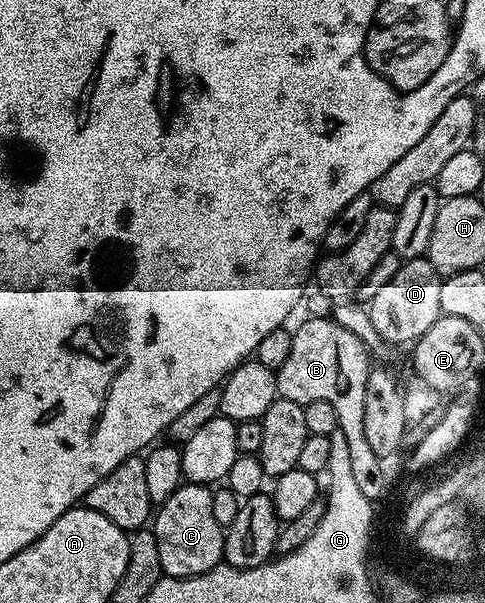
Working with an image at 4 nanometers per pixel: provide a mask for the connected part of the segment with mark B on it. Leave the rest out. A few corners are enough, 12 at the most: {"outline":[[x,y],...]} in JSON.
{"outline":[[333,318],[294,331],[278,393],[328,401],[352,474],[379,501],[392,481],[364,433],[371,348]]}

